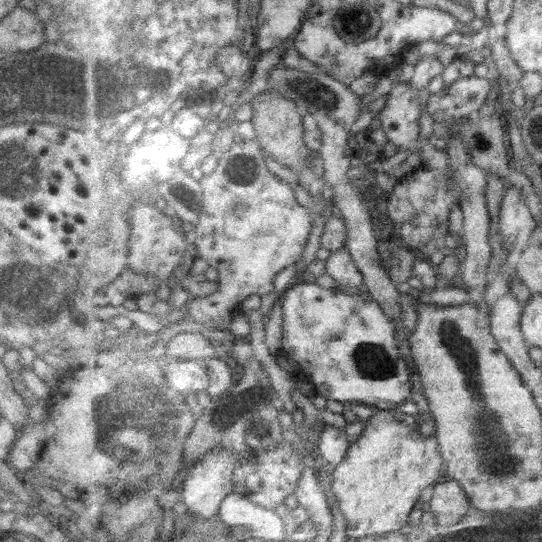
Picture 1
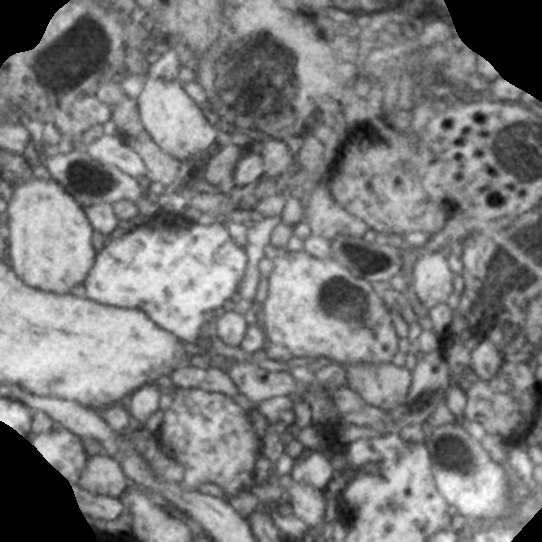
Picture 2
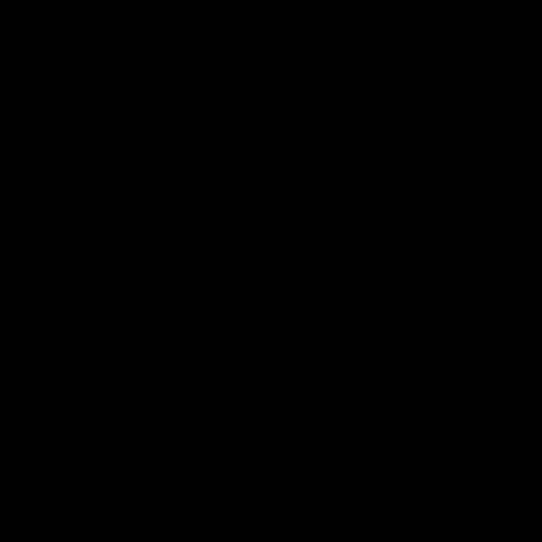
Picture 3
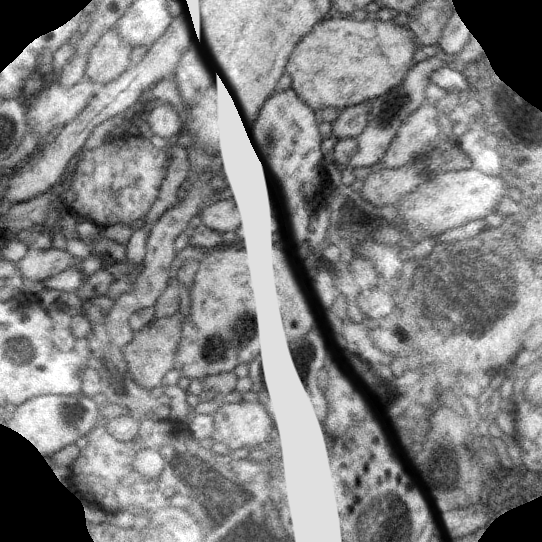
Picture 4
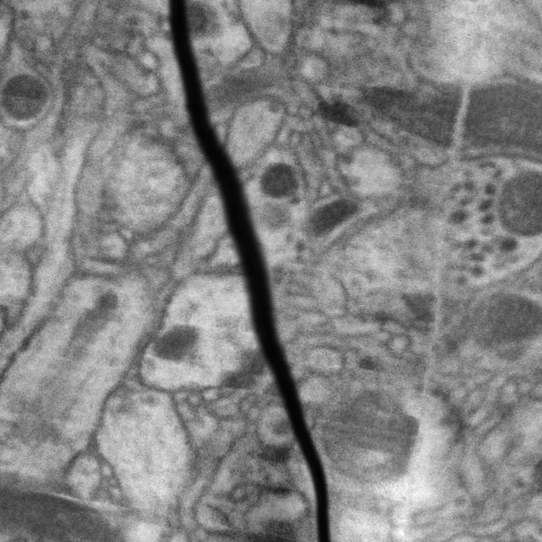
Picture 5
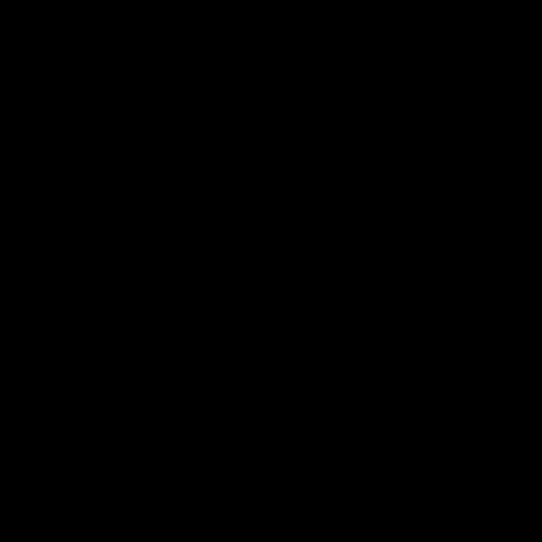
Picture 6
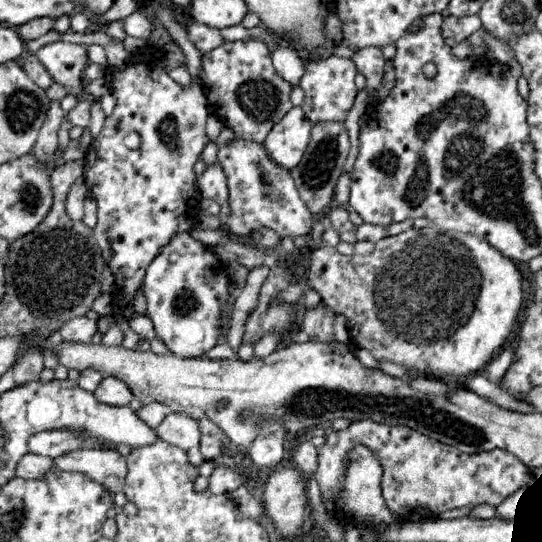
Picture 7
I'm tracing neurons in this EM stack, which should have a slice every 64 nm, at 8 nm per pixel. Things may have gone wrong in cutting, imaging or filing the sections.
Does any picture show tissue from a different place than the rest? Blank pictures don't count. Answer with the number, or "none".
7

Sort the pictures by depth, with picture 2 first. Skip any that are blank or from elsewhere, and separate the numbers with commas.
2, 4, 5, 1

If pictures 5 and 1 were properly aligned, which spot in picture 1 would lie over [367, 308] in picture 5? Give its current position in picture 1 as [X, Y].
[150, 289]

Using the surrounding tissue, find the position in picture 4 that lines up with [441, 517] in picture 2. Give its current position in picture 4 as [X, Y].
[2, 395]

